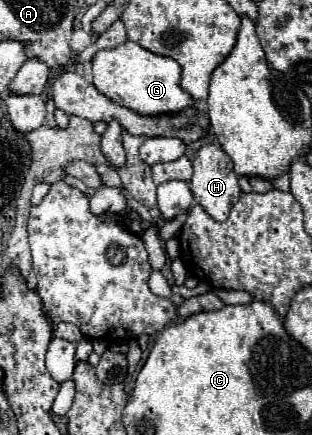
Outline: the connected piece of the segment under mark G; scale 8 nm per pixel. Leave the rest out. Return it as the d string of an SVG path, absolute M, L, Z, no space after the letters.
M126 42L112 50L100 50L92 58L92 72L94 72L94 86L108 96L112 102L134 110L136 114L144 116L158 116L158 114L176 114L184 108L194 108L194 98L180 88L182 66L170 58L160 56L150 50L144 50L136 42Z

